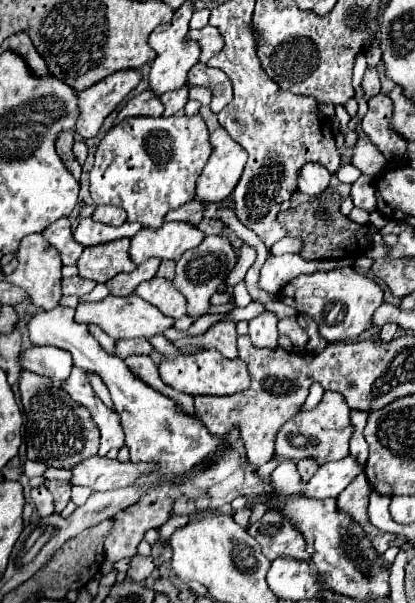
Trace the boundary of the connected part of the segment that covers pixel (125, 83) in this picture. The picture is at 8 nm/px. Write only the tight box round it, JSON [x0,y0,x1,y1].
[77,69,141,139]

